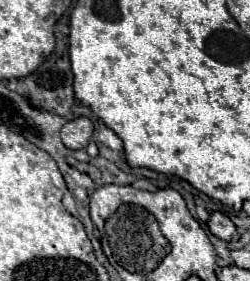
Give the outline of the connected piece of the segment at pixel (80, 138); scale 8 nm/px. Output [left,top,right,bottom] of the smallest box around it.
[61,117,93,149]

